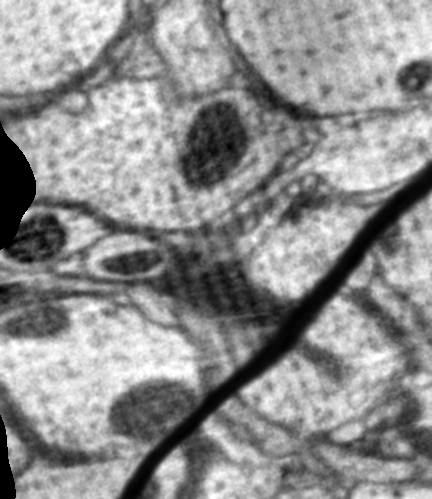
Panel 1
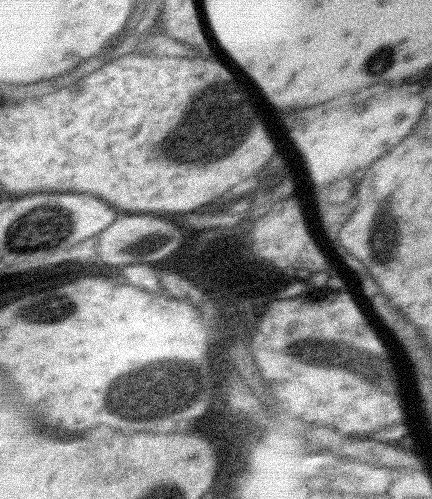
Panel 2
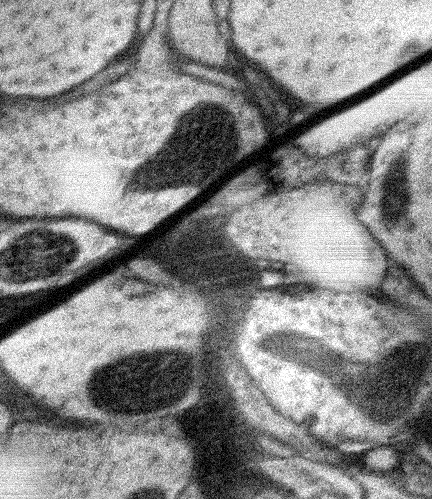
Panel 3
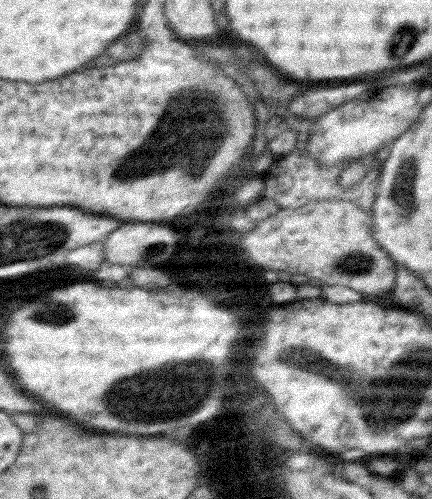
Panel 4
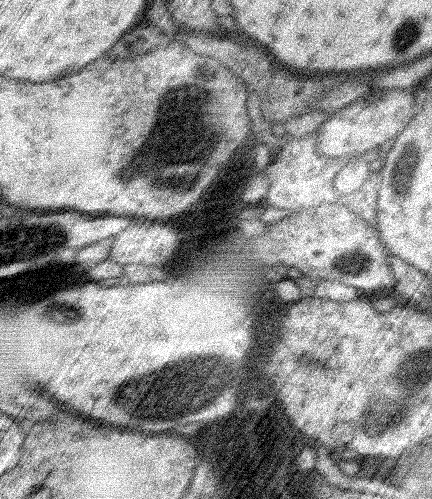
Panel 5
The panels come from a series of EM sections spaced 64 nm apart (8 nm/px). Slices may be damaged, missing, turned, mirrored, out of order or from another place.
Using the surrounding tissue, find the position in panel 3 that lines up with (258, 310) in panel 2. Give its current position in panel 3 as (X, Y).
(235, 302)

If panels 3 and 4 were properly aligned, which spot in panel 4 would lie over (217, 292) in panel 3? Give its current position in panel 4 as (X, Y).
(227, 307)

